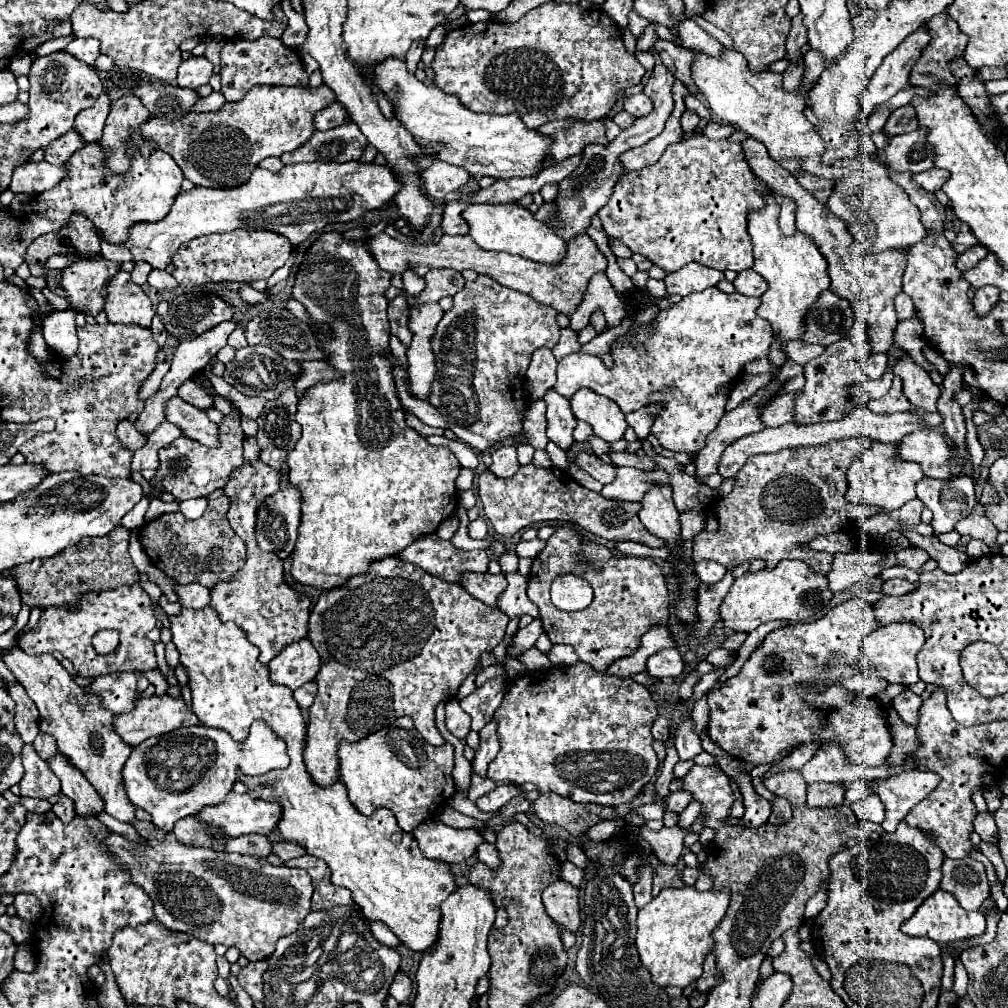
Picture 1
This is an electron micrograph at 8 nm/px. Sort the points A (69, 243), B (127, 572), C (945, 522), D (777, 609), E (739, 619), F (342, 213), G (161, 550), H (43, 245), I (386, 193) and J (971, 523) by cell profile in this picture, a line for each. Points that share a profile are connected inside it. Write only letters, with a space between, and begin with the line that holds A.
A H
B
C
D E
F I
G
J

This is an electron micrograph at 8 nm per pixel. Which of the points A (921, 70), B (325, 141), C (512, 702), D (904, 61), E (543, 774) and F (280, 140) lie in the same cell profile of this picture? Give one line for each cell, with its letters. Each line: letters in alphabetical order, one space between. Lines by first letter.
A
B
C E
D
F

